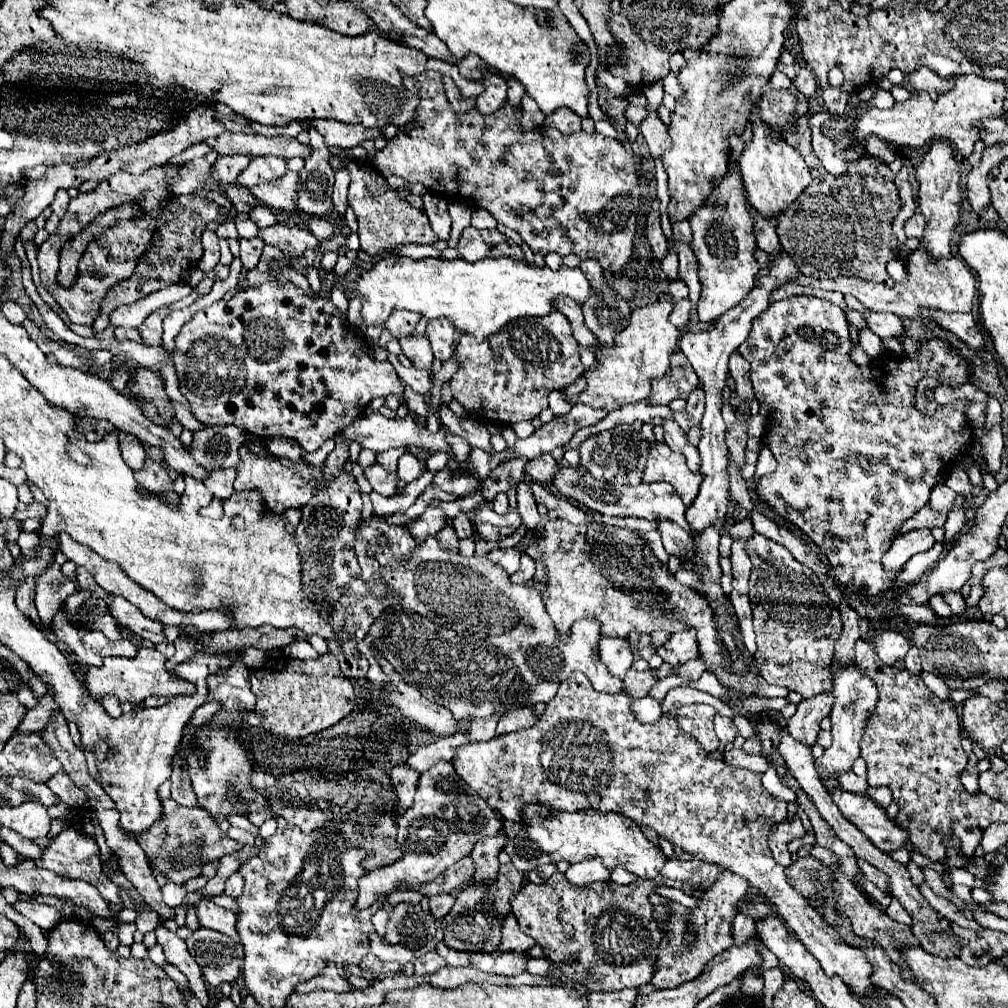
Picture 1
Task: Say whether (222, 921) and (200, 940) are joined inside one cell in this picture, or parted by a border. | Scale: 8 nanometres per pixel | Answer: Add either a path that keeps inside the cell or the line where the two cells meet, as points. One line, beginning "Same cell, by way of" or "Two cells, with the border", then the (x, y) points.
Two cells, with the border (200, 926), (212, 930), (217, 930), (222, 934), (230, 936), (232, 940), (241, 942)

